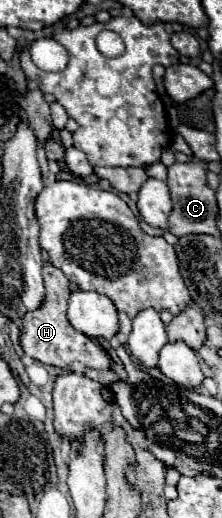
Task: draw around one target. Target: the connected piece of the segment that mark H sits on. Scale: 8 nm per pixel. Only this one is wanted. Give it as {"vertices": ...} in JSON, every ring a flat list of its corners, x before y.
{"vertices":[[45,264,43,280,45,280,45,298,43,298,41,306,23,316,23,328,21,328,21,336,19,336,19,344,21,344,23,352,43,364,51,364,51,366,59,366,59,368,67,368,73,362,81,362,89,368,109,368,111,360,109,360,107,352,97,344,97,340,77,332,65,316,67,300,71,294,71,284,65,278,65,274,59,268,55,268,53,264]]}

